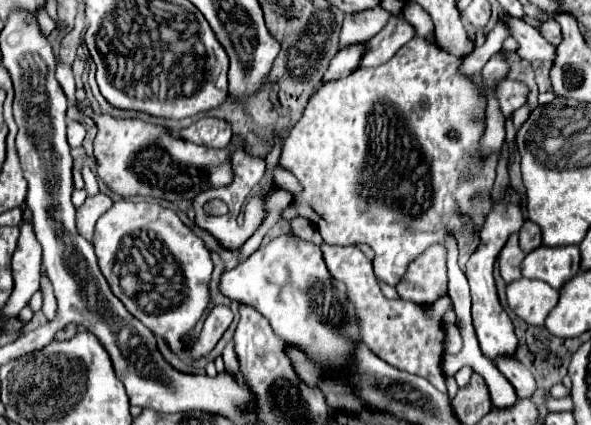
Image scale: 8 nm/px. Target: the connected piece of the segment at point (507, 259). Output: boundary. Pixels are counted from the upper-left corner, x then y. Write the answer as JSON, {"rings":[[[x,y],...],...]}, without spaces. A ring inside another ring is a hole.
{"rings":[[[511,234],[499,254],[499,270],[501,270],[501,276],[505,282],[513,282],[513,280],[521,278],[519,262],[523,258],[525,258],[525,254],[521,252],[521,248],[517,244],[517,234]]]}

